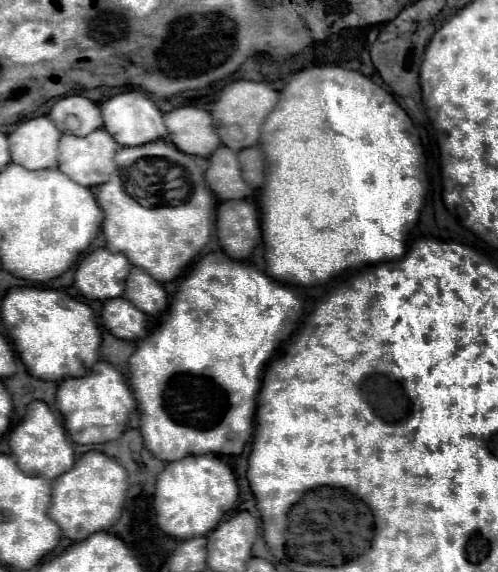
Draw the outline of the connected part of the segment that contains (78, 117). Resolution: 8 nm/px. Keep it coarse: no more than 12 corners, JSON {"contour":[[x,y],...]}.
{"contour":[[83,95],[57,99],[49,111],[63,131],[85,137],[101,127],[99,107]]}

